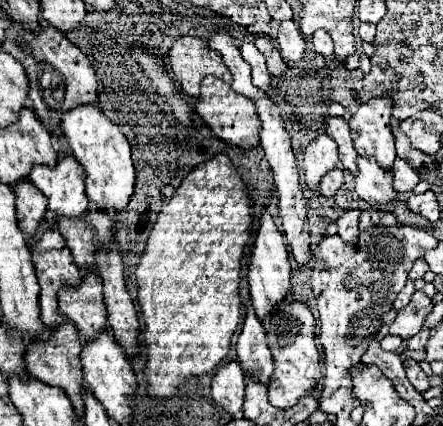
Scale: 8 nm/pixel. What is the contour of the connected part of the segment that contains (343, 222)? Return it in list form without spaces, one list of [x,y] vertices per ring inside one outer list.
[[[345,210],[345,212],[339,216],[339,220],[337,220],[339,236],[341,236],[345,242],[355,242],[355,238],[359,236],[357,220],[359,220],[359,210]]]

